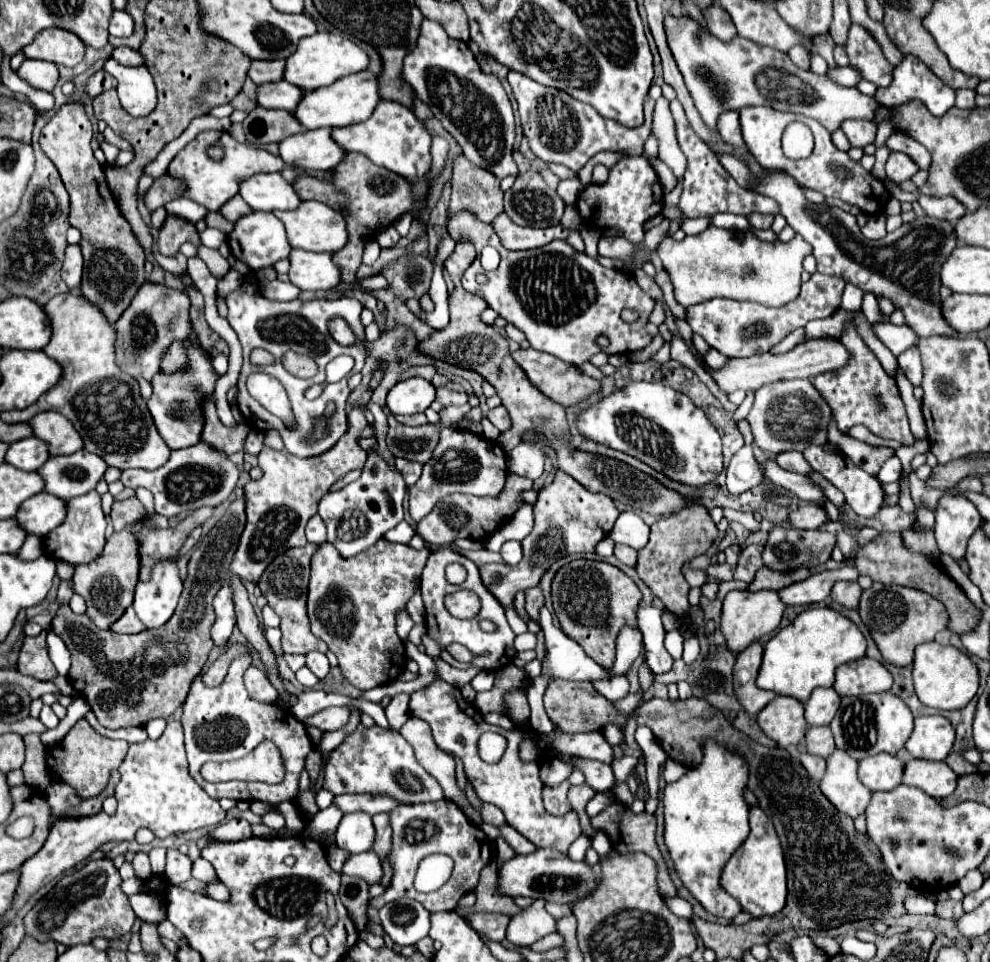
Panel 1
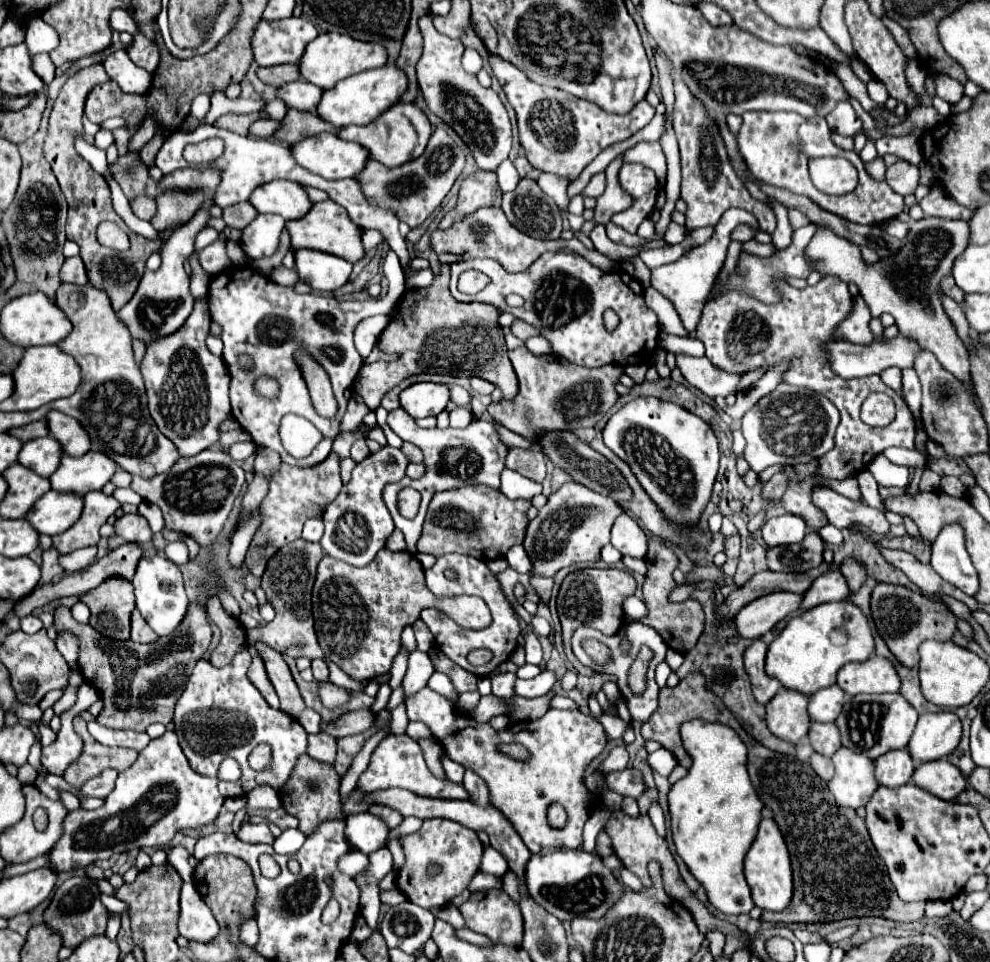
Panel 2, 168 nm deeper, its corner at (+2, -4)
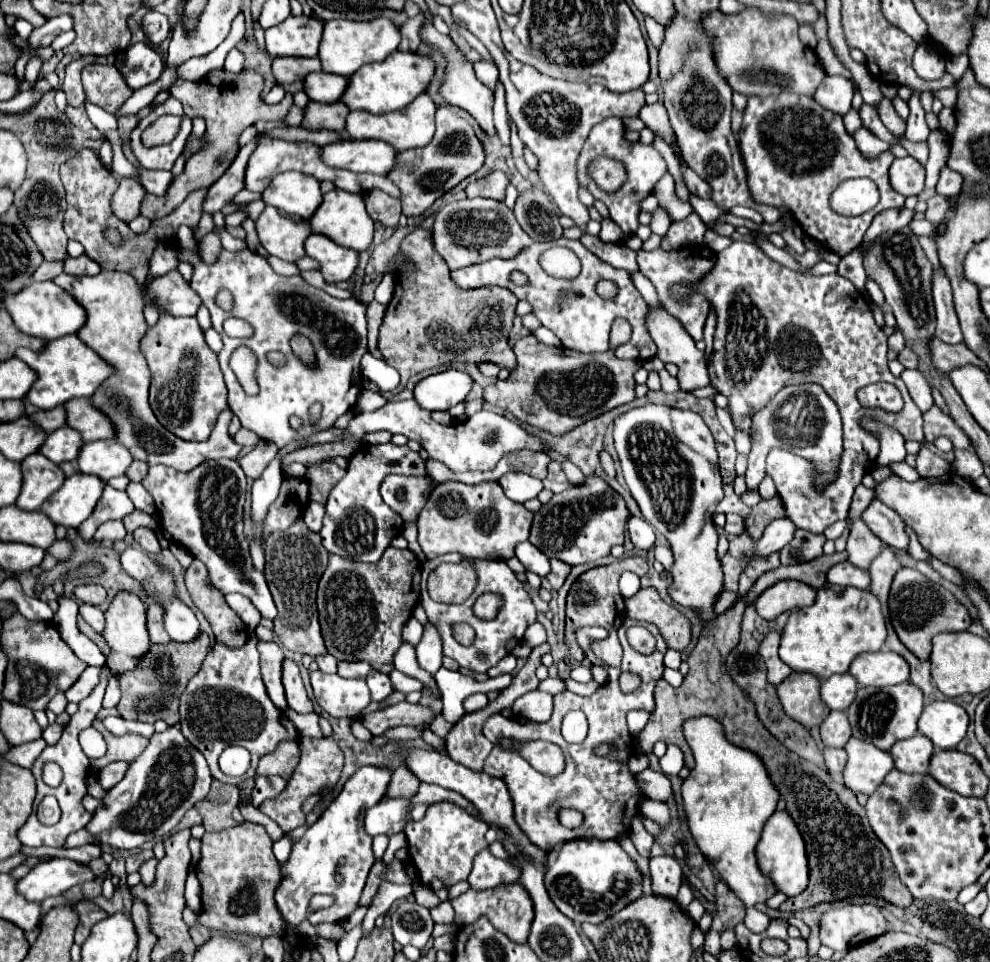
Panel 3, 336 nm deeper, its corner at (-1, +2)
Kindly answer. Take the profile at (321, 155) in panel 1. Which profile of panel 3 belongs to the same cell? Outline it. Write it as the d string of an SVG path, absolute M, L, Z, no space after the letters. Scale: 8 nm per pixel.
M336 140L320 148L324 164L350 172L388 174L394 166L396 150L382 140Z

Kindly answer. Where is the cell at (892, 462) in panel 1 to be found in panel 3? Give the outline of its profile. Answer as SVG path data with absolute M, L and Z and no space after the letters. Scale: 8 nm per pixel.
M878 424L878 428L874 428L874 432L880 438L880 454L876 458L878 466L890 466L894 462L904 462L906 458L906 450L904 450L904 438L888 426Z

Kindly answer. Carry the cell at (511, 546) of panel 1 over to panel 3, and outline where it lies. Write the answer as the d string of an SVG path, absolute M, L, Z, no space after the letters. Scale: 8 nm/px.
M520 542L516 546L516 558L524 564L526 570L530 570L538 576L546 576L550 572L550 560L530 542Z

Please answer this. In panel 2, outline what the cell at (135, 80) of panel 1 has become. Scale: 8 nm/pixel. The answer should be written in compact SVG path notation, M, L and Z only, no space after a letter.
M123 48L111 52L103 60L107 76L119 84L123 92L133 92L133 94L147 94L153 76L147 70L141 70L131 62L127 52Z

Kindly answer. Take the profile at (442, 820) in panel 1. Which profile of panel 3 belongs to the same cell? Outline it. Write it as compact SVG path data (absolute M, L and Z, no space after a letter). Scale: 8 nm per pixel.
M440 802L428 806L426 816L420 822L410 822L404 830L408 838L408 854L412 858L420 882L436 892L442 888L450 888L460 880L466 880L472 870L474 856L488 846L484 838L486 830L488 824L468 816L468 812L456 804Z

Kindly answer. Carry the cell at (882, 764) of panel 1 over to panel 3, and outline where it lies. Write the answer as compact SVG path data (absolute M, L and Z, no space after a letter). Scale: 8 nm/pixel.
M920 734L900 740L890 748L896 770L906 774L924 774L932 756L932 742Z

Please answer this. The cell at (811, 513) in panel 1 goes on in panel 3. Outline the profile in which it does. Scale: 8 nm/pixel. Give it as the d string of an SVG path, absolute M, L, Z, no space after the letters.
M786 516L770 522L762 538L758 540L754 556L768 556L772 552L780 552L792 540L796 530L798 530L796 524L792 524L792 520L786 520Z

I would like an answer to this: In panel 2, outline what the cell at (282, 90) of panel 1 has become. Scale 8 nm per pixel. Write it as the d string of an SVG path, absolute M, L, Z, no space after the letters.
M303 78L279 88L279 98L283 98L283 102L295 110L315 112L317 104L321 100L321 94L323 94L323 90L319 86L313 86L311 82L303 80Z

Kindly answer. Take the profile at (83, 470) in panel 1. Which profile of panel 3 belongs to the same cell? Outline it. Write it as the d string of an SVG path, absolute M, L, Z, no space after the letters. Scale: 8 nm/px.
M116 440L88 442L78 452L78 472L98 476L108 482L114 476L122 476L132 462L130 452Z

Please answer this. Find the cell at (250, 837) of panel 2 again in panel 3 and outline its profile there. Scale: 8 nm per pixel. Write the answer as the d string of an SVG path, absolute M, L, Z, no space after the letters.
M242 822L222 832L206 832L202 838L202 858L196 866L196 876L202 886L202 914L198 916L202 926L224 934L284 934L284 920L274 904L280 868L272 854L272 838L264 826Z

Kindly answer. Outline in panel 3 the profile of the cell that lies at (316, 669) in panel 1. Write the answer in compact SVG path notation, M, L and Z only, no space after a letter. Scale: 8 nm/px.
M324 654L324 656L316 656L316 664L318 664L318 668L320 668L322 672L332 674L332 672L336 672L338 660L336 660L334 656L330 656L330 654Z

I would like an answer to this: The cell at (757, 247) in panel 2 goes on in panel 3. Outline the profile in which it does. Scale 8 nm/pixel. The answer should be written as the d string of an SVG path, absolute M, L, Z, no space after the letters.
M707 229L704 235L704 245L718 253L733 243L730 237L718 235L712 229Z

